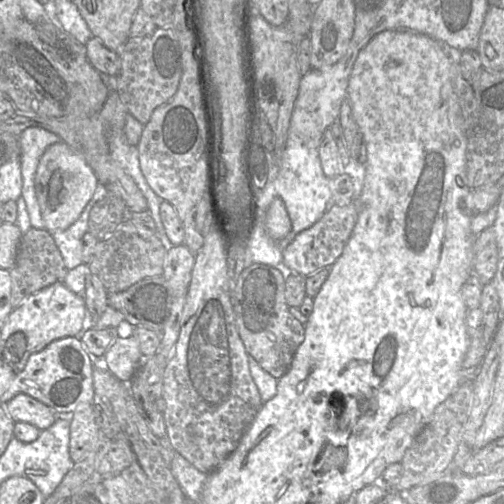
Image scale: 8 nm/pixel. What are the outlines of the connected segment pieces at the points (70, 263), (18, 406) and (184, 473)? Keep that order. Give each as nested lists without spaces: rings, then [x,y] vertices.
[[[98,184],[80,217],[67,229],[51,233],[68,270],[85,264],[83,262],[83,237],[88,231],[89,213],[93,205],[107,194],[106,188]]]
[[[24,393],[17,394],[2,405],[15,423],[29,423],[40,431],[49,428],[58,419],[52,408]]]
[[[176,451],[170,469],[187,499],[199,503],[208,474],[199,471]]]

